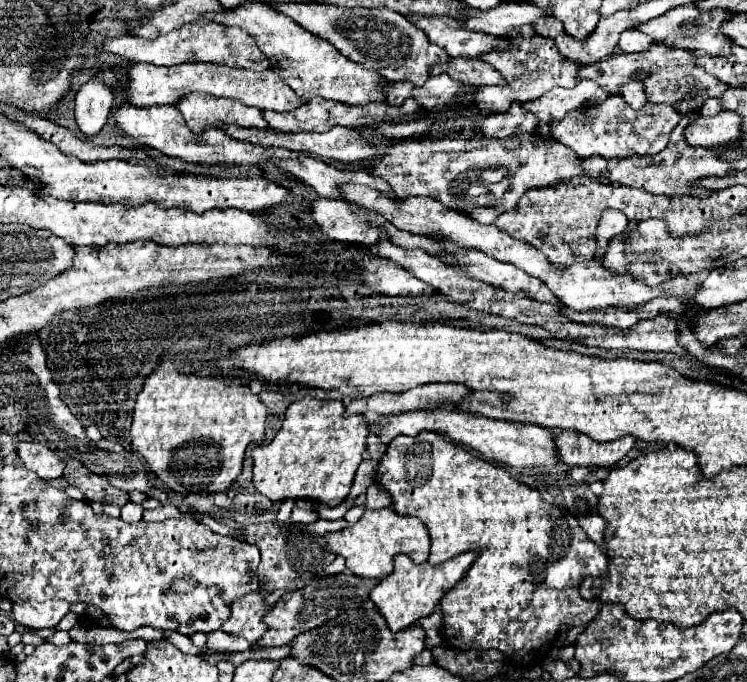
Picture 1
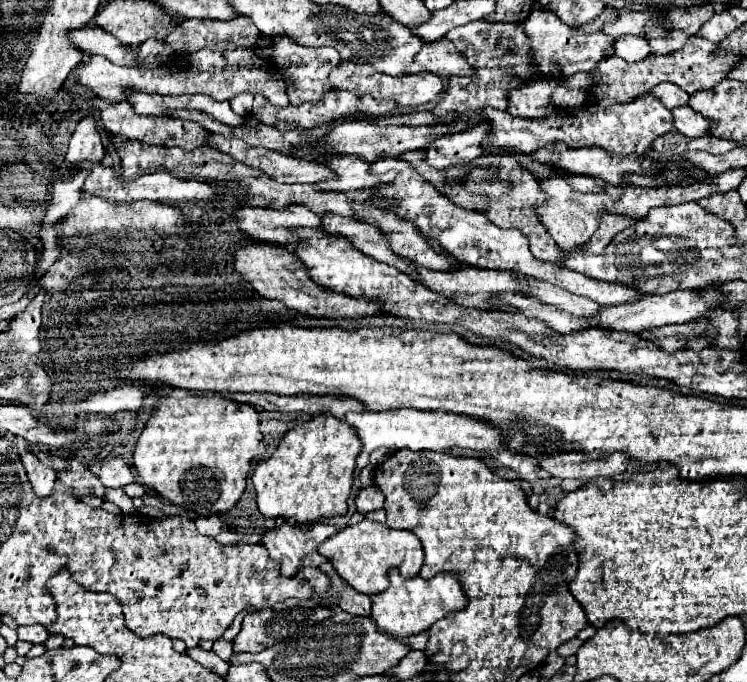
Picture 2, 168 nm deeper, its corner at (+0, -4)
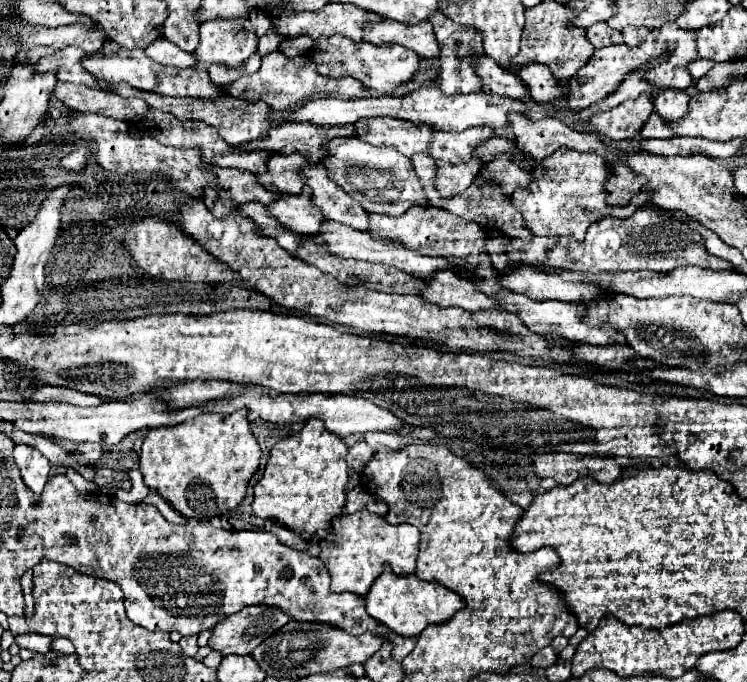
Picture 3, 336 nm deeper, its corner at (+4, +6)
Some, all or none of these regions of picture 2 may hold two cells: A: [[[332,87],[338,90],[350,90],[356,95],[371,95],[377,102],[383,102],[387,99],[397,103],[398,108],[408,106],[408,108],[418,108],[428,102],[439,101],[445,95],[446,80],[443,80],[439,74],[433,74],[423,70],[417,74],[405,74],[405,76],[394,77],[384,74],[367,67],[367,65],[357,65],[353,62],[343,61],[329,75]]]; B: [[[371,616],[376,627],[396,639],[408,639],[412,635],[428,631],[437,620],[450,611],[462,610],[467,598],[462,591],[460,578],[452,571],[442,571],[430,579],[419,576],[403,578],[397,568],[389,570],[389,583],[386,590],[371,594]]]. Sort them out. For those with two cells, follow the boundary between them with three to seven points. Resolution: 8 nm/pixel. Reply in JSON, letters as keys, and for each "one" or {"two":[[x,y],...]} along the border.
{"A":"one","B":"one"}

